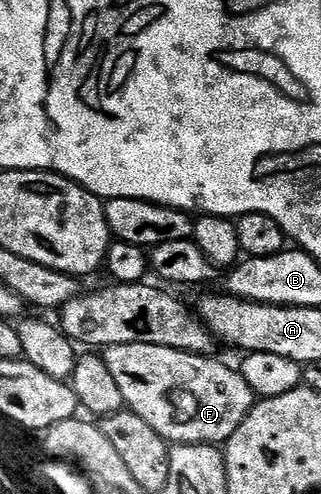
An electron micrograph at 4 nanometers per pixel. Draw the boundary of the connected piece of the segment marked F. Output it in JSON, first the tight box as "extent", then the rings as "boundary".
{"extent":[102,344,254,446],"boundary":[[[122,344],[107,347],[102,357],[122,391],[125,407],[142,416],[142,420],[146,420],[146,424],[150,424],[150,428],[154,428],[154,432],[158,432],[158,436],[162,436],[169,444],[207,446],[227,443],[254,405],[250,384],[246,384],[239,369],[232,367],[231,370],[230,367],[215,362],[215,357],[212,356],[188,354],[185,350],[154,344]]]}

